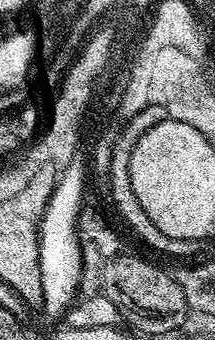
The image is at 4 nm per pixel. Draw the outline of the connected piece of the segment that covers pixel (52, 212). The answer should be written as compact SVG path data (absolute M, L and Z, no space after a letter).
M75 154L63 174L56 179L54 192L39 230L41 250L42 313L59 319L76 299L83 265L82 245L78 231L79 214L83 208L83 186L85 184L85 162L83 154Z

